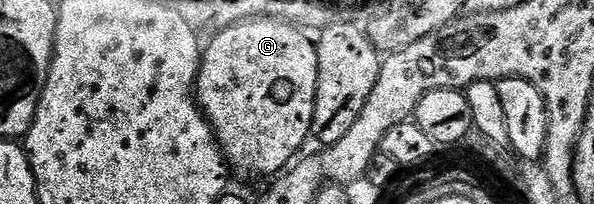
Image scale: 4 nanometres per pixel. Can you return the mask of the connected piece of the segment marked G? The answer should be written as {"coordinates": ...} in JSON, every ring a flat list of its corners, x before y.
{"coordinates":[[273,18,237,22,212,37,197,70,195,101,213,127,228,169,245,178,280,175,298,157,297,149,311,138,319,72,317,47,296,27]]}

